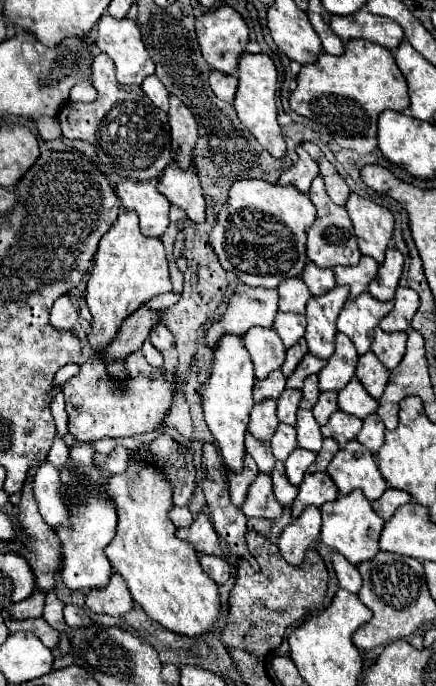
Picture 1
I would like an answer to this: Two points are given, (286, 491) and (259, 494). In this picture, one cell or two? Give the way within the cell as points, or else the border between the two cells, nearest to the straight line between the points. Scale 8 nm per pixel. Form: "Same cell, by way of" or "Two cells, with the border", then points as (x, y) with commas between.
Two cells, with the border (270, 475), (273, 483), (273, 492), (275, 493), (277, 500), (284, 507)

